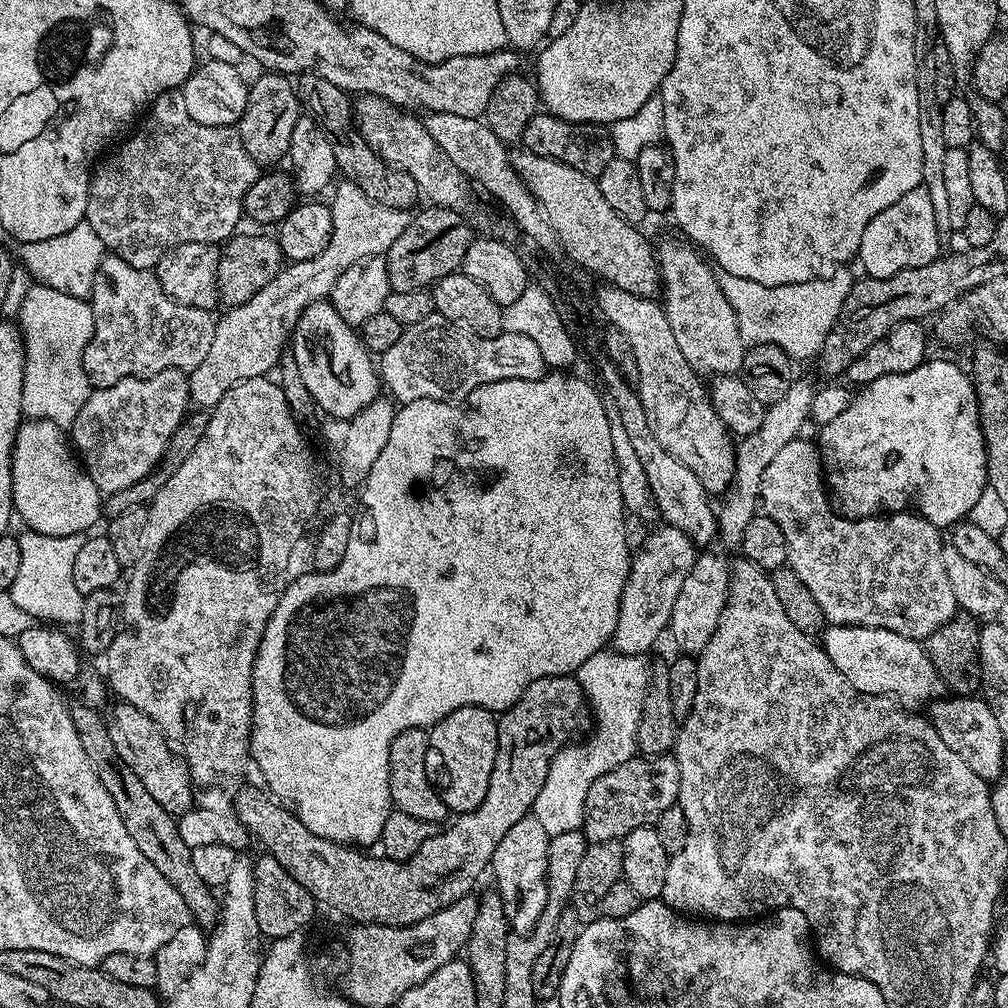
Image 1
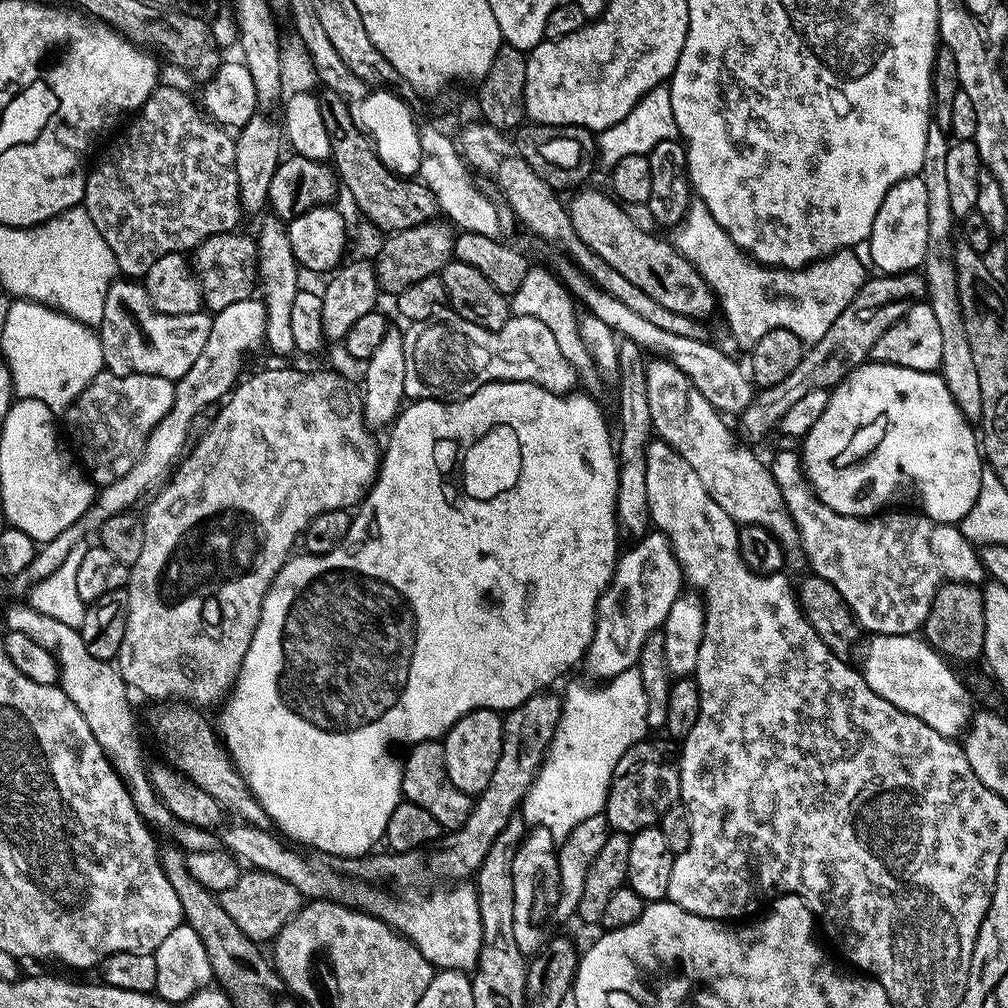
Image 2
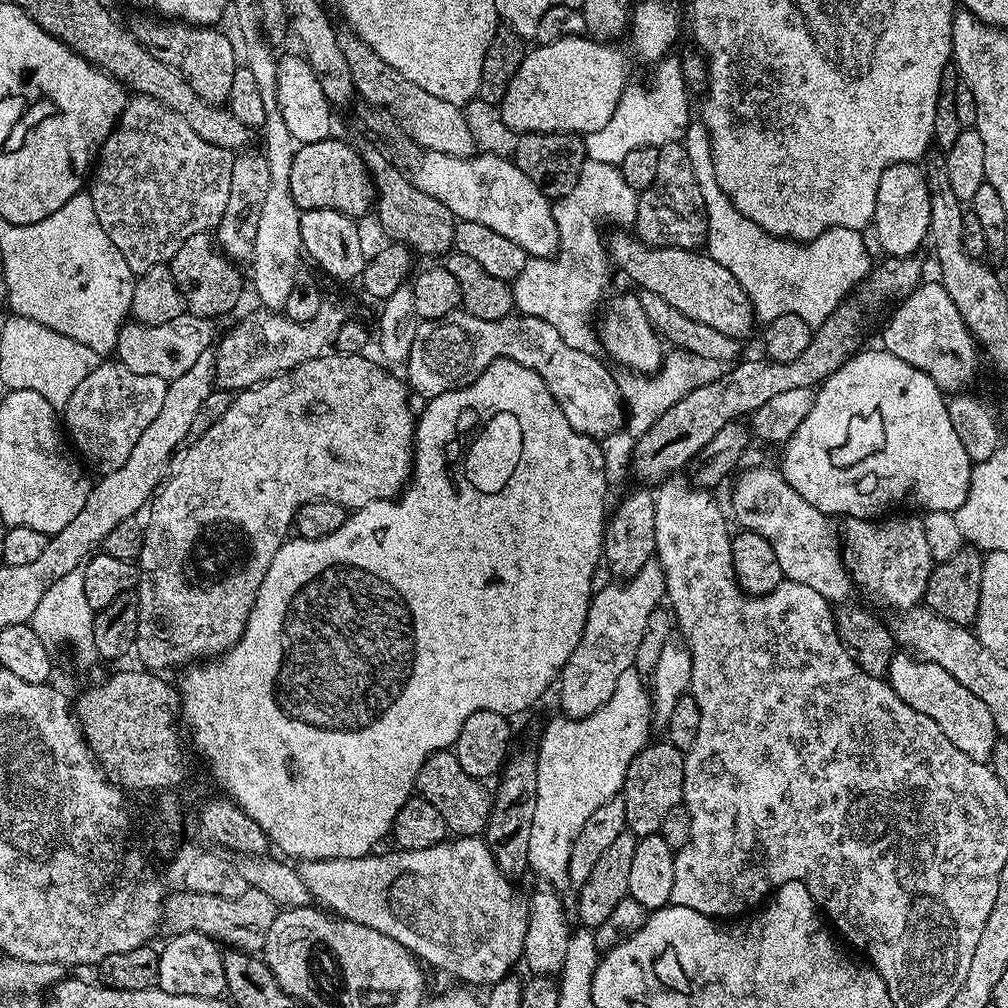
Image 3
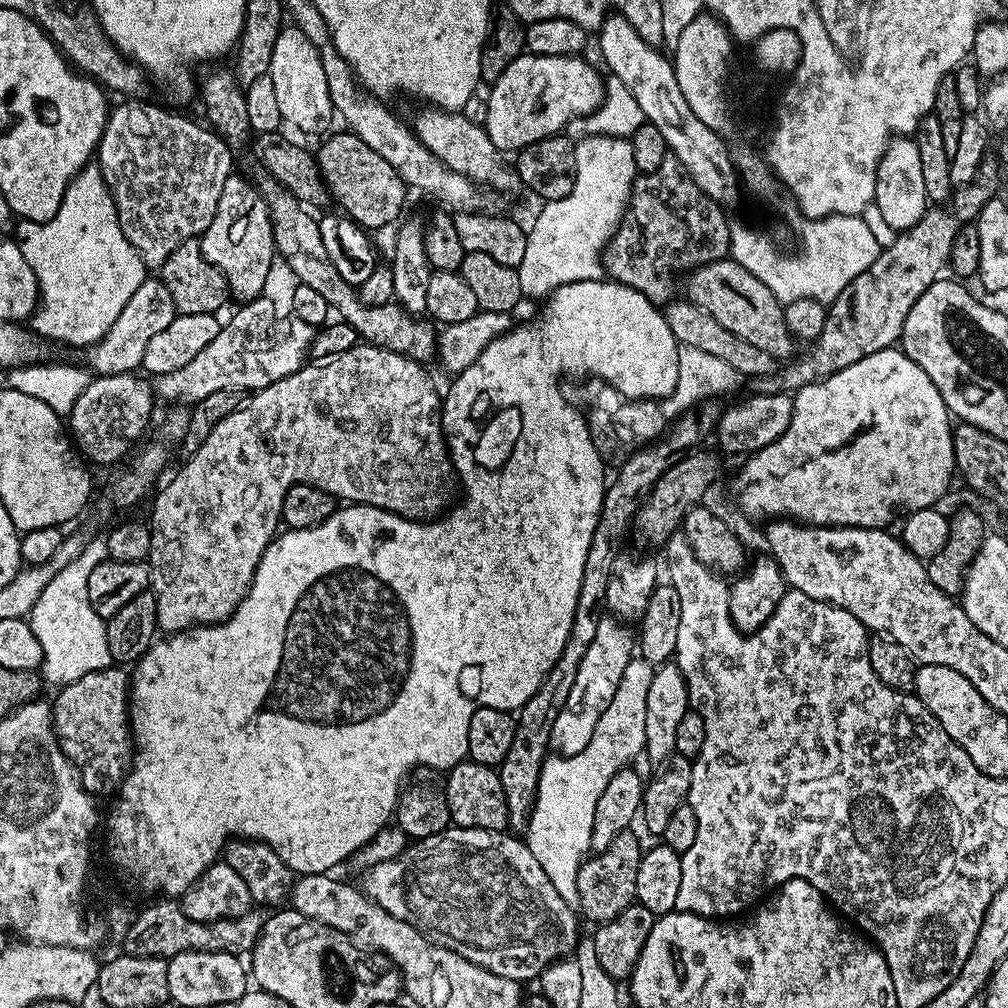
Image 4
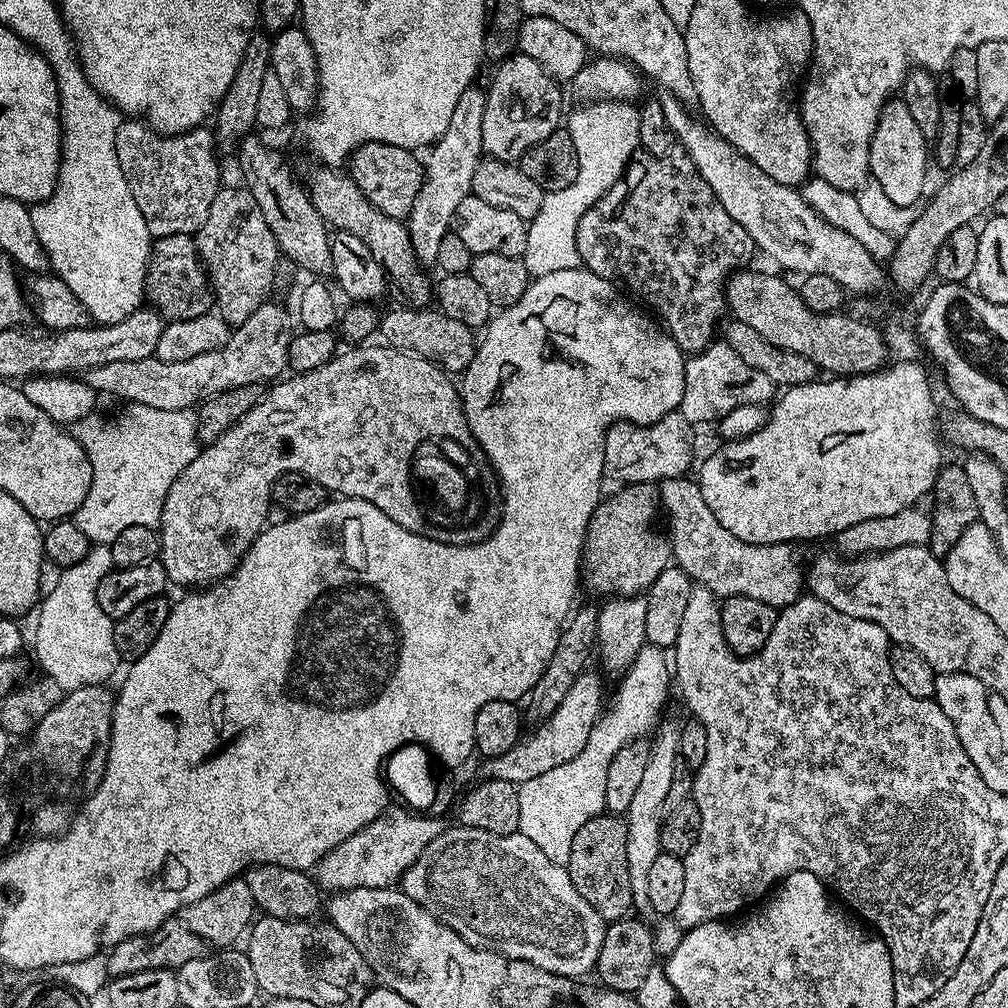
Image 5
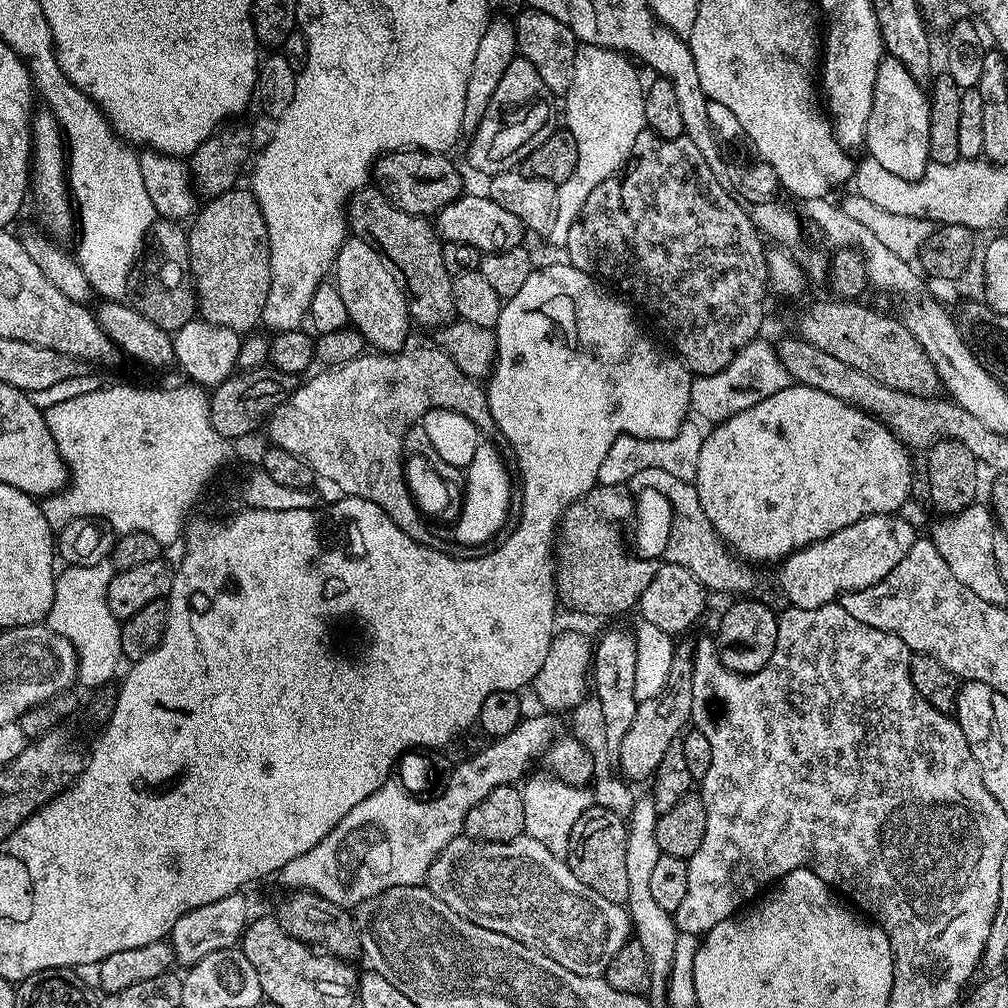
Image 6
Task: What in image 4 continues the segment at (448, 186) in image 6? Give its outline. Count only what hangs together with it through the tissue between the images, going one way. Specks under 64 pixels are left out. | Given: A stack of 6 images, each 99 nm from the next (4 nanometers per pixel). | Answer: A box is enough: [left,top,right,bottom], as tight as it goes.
[315,131,406,230]

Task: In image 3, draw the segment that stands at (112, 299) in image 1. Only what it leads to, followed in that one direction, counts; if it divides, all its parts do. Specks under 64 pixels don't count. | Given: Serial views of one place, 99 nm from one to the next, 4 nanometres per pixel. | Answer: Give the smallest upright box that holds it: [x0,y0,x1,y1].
[114,314,213,381]

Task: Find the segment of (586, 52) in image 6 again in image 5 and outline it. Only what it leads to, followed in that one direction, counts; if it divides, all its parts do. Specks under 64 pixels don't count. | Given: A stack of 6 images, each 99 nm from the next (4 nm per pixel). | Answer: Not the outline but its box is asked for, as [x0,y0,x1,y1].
[522,99,640,278]

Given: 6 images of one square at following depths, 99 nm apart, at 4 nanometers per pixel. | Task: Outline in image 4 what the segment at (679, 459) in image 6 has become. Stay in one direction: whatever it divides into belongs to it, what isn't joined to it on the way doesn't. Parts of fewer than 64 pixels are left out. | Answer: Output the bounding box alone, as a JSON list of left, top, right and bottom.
[586,386,666,462]

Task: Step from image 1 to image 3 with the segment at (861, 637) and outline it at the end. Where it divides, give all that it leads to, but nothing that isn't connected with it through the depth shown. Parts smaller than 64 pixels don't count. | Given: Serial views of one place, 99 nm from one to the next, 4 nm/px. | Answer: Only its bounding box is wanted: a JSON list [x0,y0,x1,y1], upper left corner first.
[886,654,998,762]

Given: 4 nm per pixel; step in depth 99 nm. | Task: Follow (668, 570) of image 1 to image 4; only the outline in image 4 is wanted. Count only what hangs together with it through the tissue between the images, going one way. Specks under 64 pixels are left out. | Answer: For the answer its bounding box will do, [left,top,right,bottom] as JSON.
[550,614,634,758]

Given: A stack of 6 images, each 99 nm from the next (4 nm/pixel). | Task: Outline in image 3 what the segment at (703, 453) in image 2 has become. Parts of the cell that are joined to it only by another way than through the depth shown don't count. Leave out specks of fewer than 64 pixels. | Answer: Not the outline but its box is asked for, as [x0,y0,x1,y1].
[732,467,854,602]

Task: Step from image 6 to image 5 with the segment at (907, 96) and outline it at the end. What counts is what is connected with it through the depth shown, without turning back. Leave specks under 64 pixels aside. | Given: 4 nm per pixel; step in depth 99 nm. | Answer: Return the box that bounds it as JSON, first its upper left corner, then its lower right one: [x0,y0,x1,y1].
[868,98,930,207]

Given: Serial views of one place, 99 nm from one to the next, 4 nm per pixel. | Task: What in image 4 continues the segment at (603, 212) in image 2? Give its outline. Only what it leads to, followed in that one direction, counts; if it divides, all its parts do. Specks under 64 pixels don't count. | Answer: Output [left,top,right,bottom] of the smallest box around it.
[687,258,798,362]

